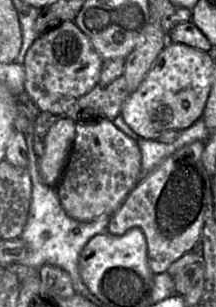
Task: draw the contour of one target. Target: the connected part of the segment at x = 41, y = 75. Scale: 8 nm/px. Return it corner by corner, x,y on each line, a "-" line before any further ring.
74,21
51,29
30,46
24,59
24,89
41,112
62,117
99,83
103,59

